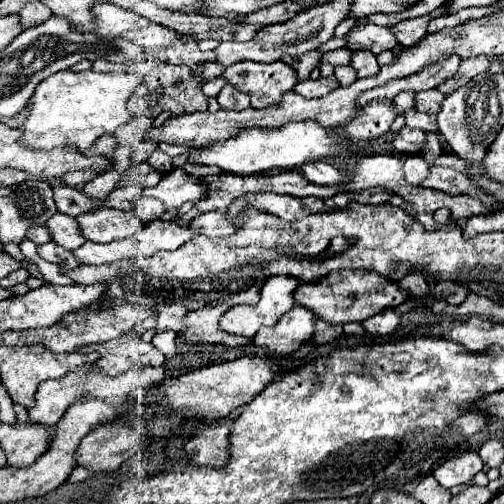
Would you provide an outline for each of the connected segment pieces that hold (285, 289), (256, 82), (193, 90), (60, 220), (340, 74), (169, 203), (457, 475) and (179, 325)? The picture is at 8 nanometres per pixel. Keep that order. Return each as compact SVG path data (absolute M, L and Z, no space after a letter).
M269 276L259 294L259 302L255 306L233 306L221 318L221 328L229 334L239 336L255 336L263 326L275 326L275 322L291 310L297 302L293 300L293 292L297 290L299 280L293 276Z
M281 60L273 64L237 62L225 68L221 76L243 92L249 92L253 108L277 106L281 98L297 84L297 72Z
M161 62L161 110L171 110L173 116L205 112L207 98L201 90L201 68L195 72L187 66L169 66Z
M55 214L53 218L47 220L47 228L53 234L53 240L63 246L65 250L75 250L79 246L83 246L87 242L87 238L83 236L79 224L75 222L75 218L67 216L67 214Z
M347 64L347 66L337 66L337 68L335 68L335 78L337 78L341 84L351 84L351 82L357 80L357 72L355 72L355 68L353 68L351 64Z
M173 168L169 174L161 178L157 186L145 188L143 194L161 200L165 206L165 212L173 212L183 202L195 202L203 198L203 188L197 184L197 178L191 178L179 168Z
M465 450L459 456L453 456L445 460L441 466L437 466L433 476L443 488L449 490L459 484L469 484L481 468L483 468L483 462L479 454L475 450Z
M159 304L155 308L157 308L157 332L161 332L161 330L173 330L173 332L185 330L183 318L189 314L189 310L183 304Z

